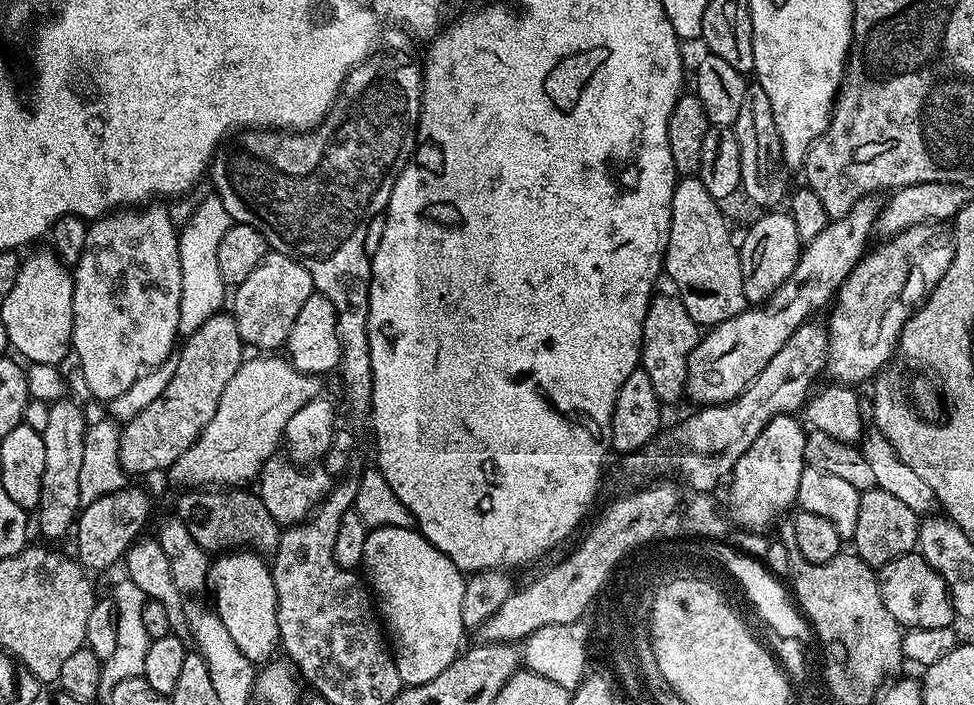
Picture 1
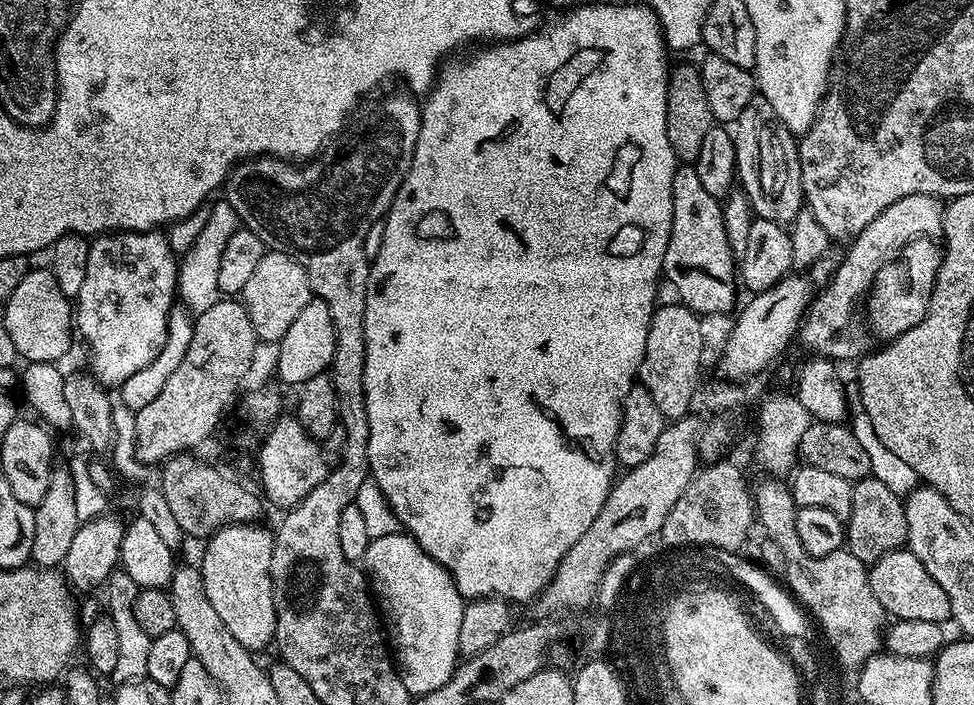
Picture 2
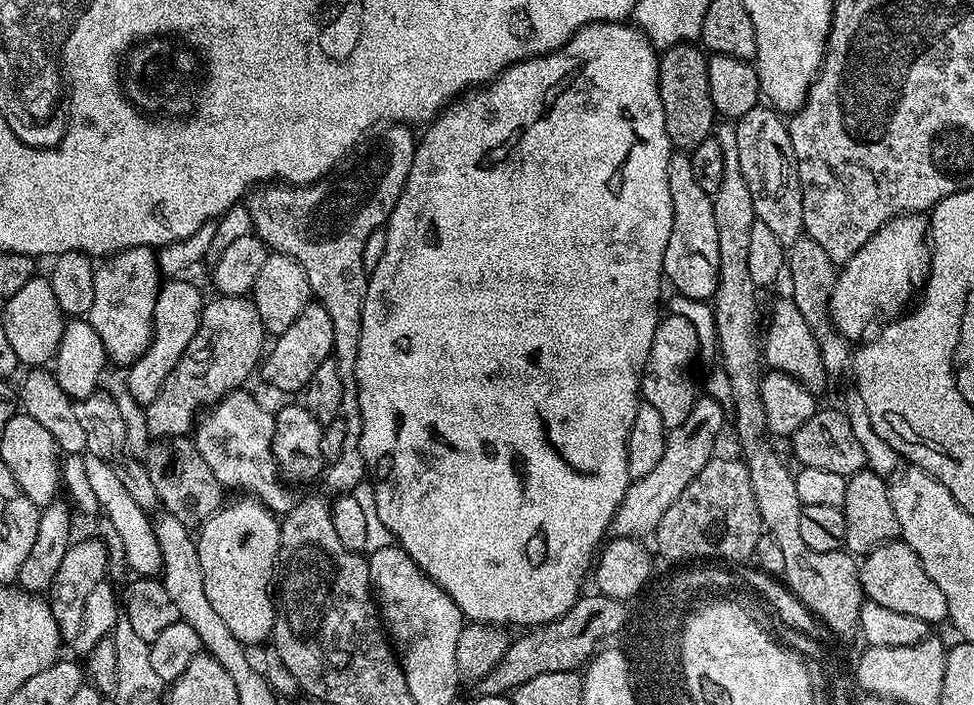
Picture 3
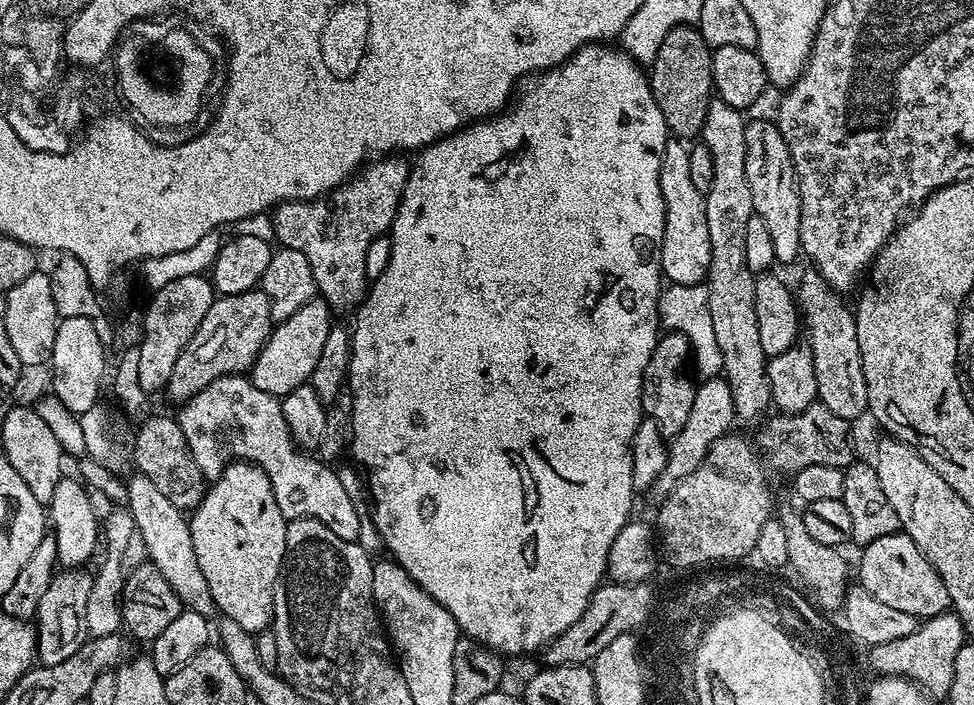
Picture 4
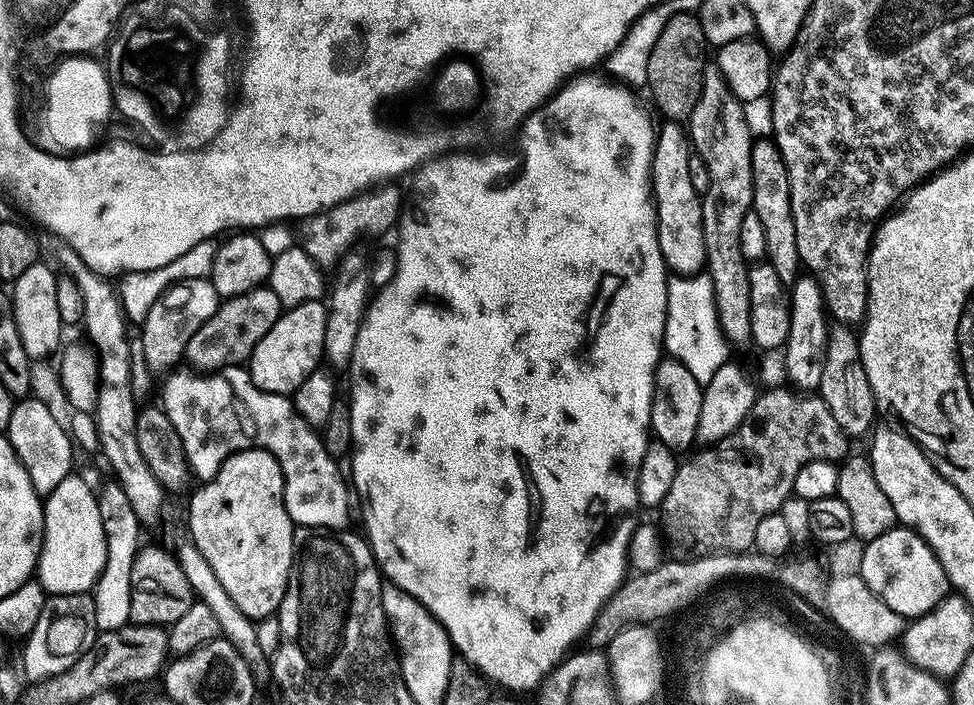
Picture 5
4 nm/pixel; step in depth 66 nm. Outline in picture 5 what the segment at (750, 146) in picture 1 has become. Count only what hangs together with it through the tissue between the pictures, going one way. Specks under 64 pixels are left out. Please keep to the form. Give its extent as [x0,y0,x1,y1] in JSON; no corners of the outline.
[752,139,801,286]

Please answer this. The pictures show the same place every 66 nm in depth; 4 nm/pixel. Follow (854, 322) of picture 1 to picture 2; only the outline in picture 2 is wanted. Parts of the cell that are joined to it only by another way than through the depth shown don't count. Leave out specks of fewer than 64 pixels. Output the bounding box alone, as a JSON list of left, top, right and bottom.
[866,239,942,341]

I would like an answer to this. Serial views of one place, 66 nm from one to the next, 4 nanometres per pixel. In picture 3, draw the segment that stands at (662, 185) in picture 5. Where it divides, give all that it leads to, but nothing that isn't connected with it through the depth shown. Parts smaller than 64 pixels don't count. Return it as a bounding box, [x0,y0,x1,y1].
[664,154,718,301]

